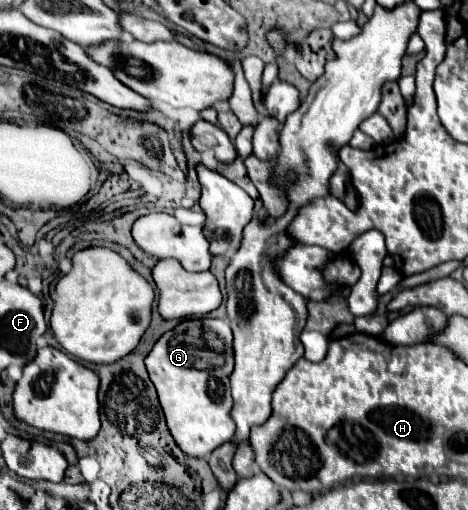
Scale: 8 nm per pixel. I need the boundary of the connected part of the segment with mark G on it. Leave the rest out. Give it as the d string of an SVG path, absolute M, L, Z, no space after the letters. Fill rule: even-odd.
M186 319L178 323L172 331L164 333L152 351L146 357L146 369L150 373L150 381L158 391L160 405L166 415L168 429L172 437L178 441L178 447L192 457L206 457L216 447L234 439L236 425L230 417L234 407L234 399L230 395L230 373L234 369L234 345L232 345L232 329L224 319Z

